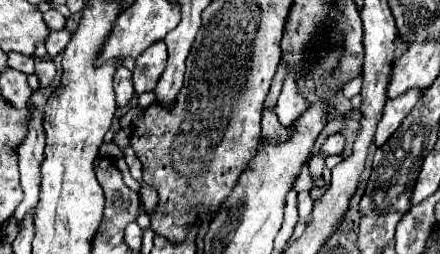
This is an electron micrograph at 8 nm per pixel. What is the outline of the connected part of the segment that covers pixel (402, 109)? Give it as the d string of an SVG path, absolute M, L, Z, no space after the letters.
M407 91L407 95L399 95L399 99L389 99L385 103L383 117L381 117L381 121L377 125L377 133L375 133L377 147L381 147L393 135L393 131L401 125L401 121L411 113L411 109L419 101L421 93L423 91Z

